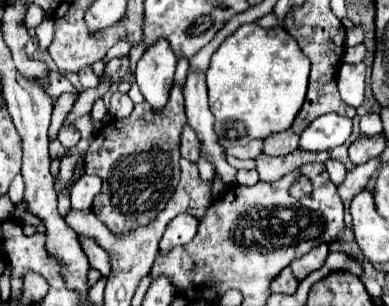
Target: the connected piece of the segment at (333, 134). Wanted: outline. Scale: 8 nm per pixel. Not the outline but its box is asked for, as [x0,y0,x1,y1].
[299,114,351,152]

